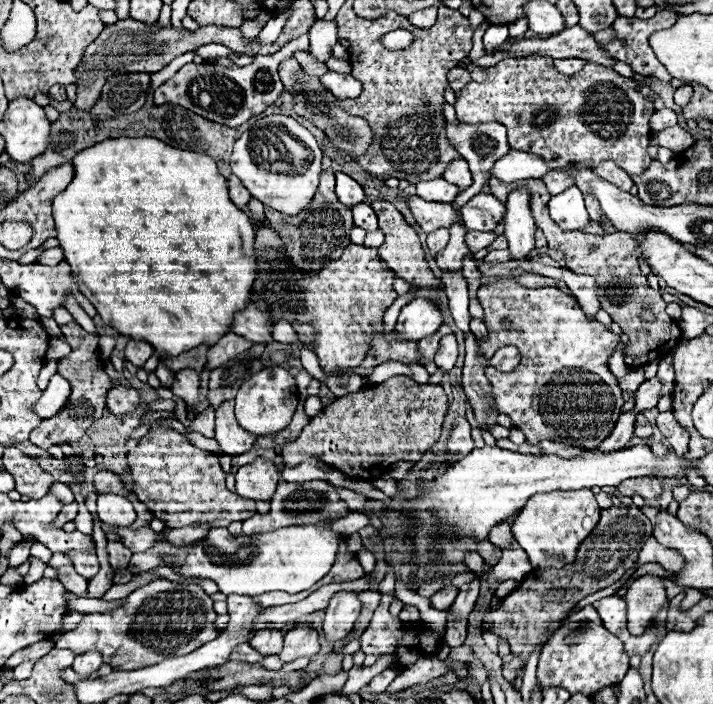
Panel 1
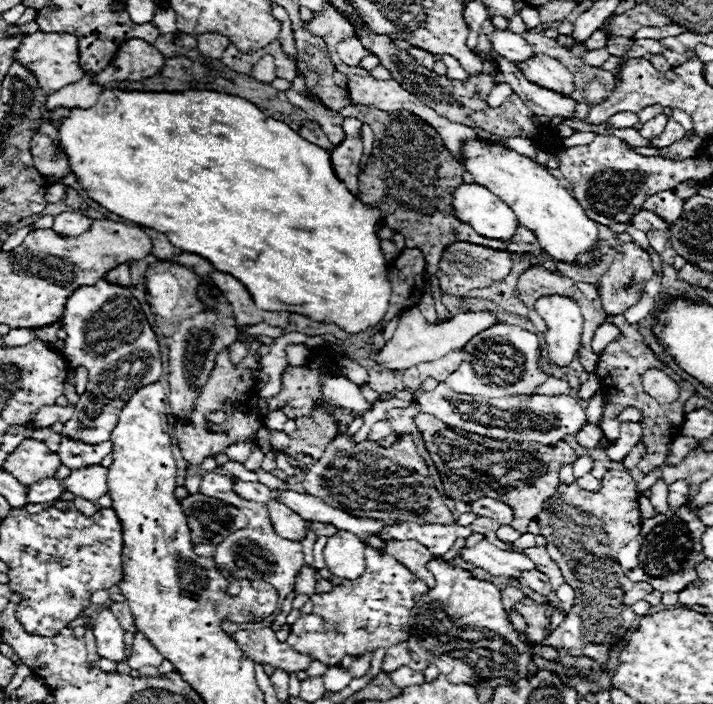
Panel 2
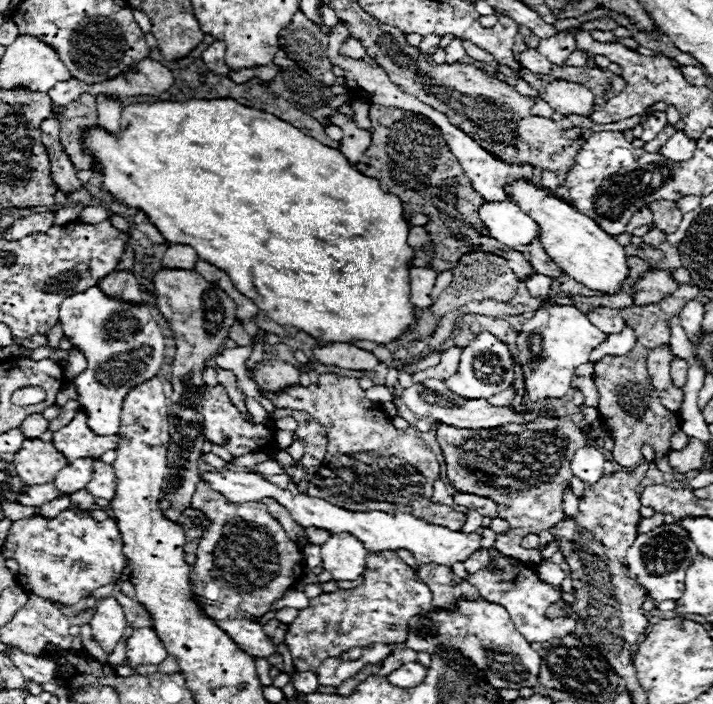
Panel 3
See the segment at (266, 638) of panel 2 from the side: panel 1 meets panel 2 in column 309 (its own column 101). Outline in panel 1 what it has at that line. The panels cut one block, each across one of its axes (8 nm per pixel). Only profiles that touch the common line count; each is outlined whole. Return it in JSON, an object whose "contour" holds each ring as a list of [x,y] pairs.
{"contour":[[[86,652],[86,654],[76,656],[76,660],[74,660],[74,666],[72,666],[72,668],[74,668],[78,674],[90,676],[90,674],[92,674],[92,672],[96,672],[102,664],[104,664],[104,660],[102,660],[102,656],[100,656],[98,652]]]}

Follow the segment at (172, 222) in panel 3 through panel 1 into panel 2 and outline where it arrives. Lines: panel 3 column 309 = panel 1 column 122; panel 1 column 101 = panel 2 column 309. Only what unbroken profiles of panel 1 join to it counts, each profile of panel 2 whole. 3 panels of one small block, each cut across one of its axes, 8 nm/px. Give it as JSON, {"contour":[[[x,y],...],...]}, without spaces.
{"contour":[[[106,88],[92,108],[70,108],[70,114],[58,120],[54,126],[58,130],[58,146],[66,152],[66,158],[70,162],[70,172],[76,174],[80,186],[94,202],[98,202],[100,206],[124,220],[164,232],[170,238],[170,242],[180,250],[194,252],[210,260],[216,270],[232,274],[250,290],[256,306],[262,306],[262,310],[284,310],[310,316],[312,320],[336,322],[346,332],[360,332],[378,326],[382,316],[386,314],[390,304],[390,284],[386,278],[388,262],[384,260],[380,252],[380,240],[376,238],[376,232],[380,228],[380,210],[362,204],[360,198],[352,196],[348,188],[334,176],[330,152],[306,142],[302,136],[294,134],[290,126],[274,118],[268,118],[252,102],[216,90],[188,90],[176,94],[140,90],[126,92],[118,88]]]}

